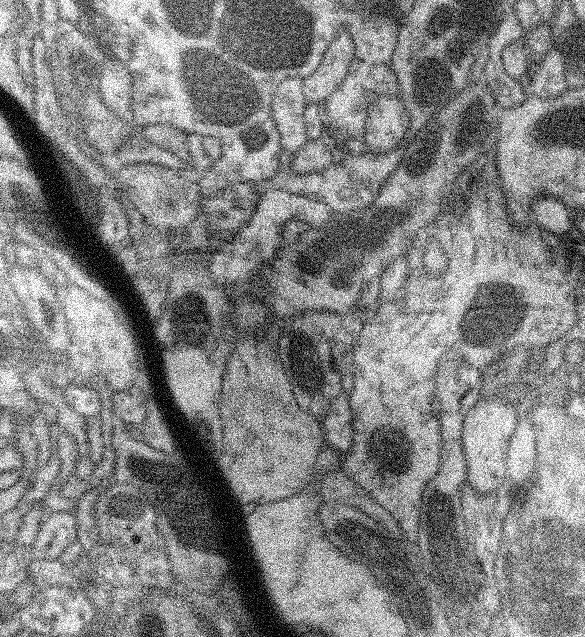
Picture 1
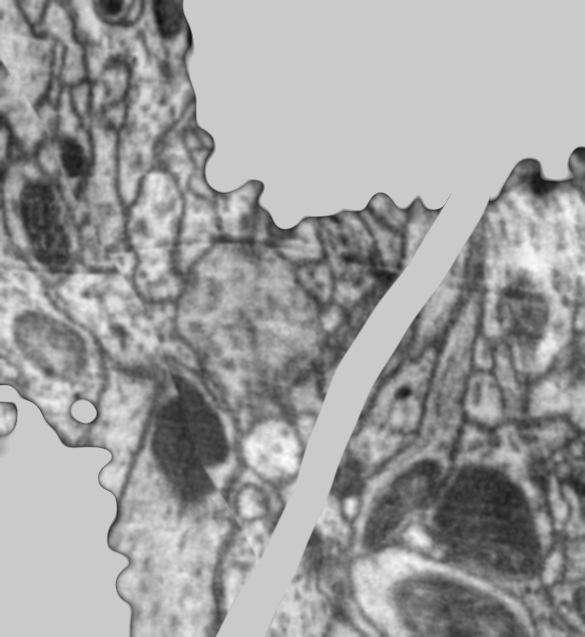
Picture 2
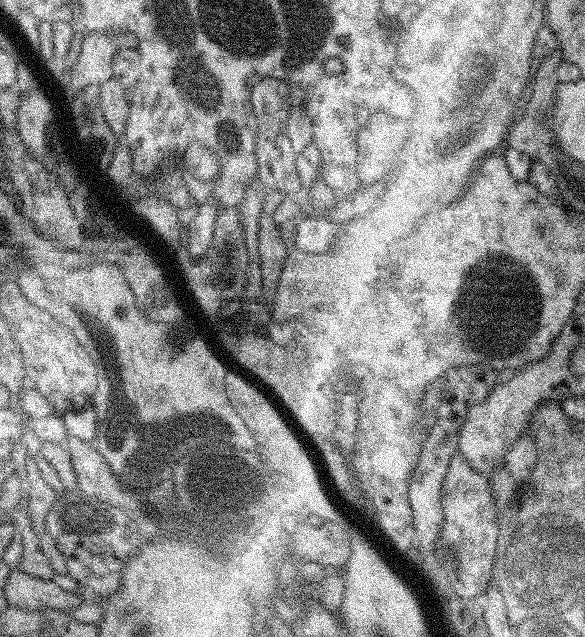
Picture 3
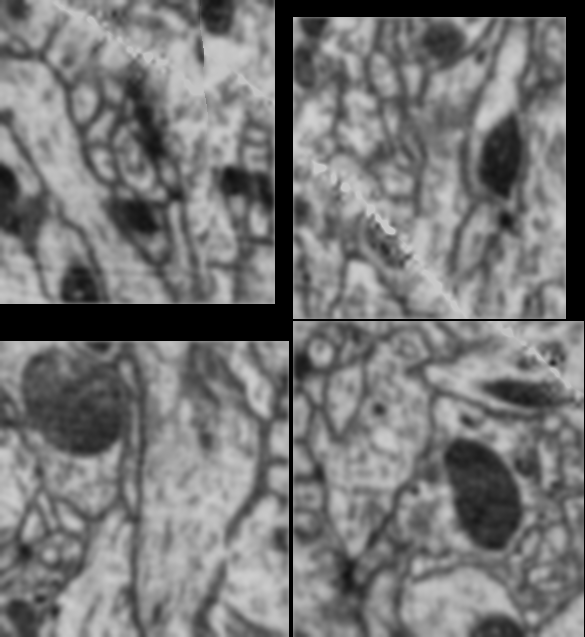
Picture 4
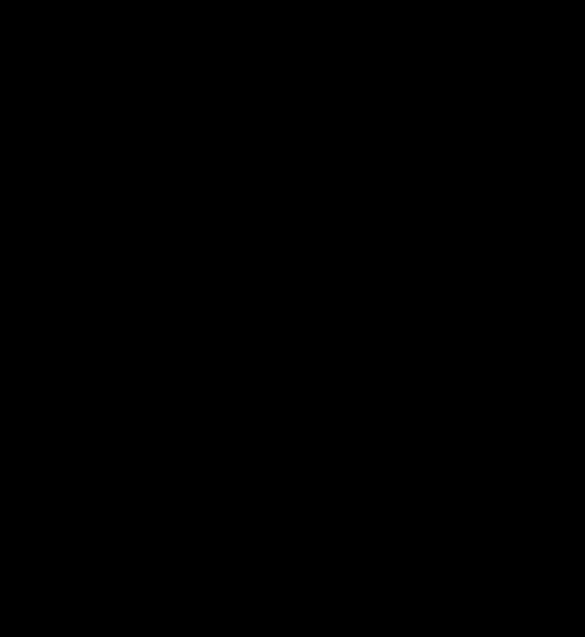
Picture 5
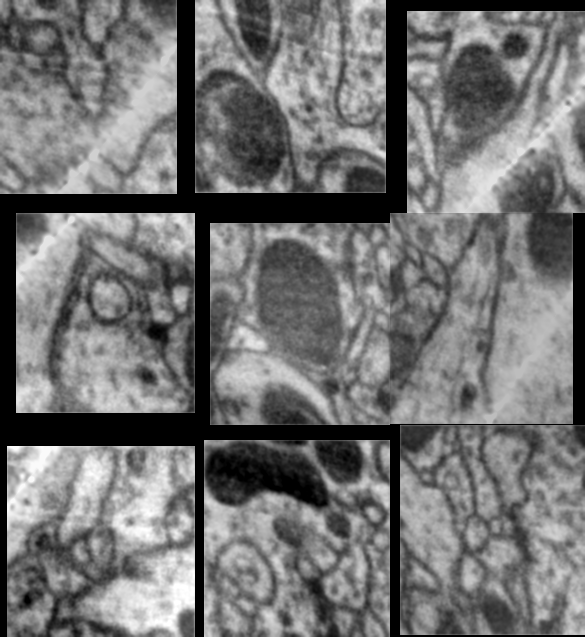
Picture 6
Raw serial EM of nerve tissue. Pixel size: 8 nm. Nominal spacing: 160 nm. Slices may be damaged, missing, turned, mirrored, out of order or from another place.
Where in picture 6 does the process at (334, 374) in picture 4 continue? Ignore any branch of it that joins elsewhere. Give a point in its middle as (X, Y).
(49, 501)

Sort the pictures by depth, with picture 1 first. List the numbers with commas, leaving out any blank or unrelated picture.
1, 3, 2, 6, 4

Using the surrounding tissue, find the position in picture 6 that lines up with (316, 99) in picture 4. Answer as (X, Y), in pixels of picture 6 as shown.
(344, 548)

